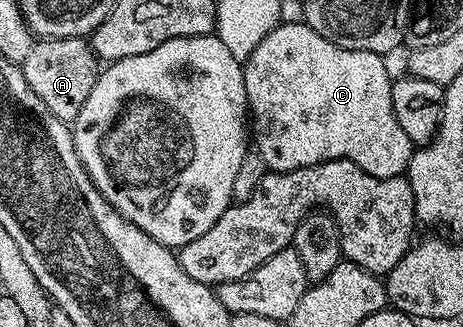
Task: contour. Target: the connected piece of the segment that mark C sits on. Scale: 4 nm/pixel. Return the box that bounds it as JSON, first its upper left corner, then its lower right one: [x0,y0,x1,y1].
[242,22,416,178]

